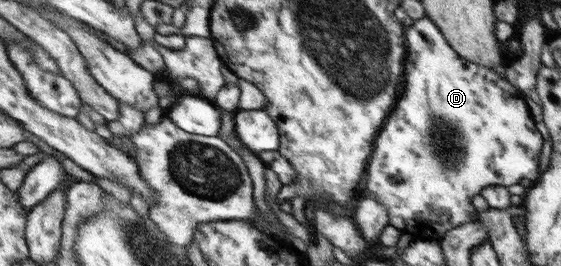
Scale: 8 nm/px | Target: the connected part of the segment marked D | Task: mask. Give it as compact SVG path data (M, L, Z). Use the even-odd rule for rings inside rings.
M426 16L415 20L407 30L408 39L408 76L406 76L406 92L404 96L398 100L392 116L388 118L388 124L384 126L384 132L380 132L378 140L376 140L376 148L372 154L372 164L368 166L368 186L367 190L376 197L376 201L380 203L390 215L390 224L398 228L404 233L410 234L415 240L434 240L439 241L447 235L449 230L479 220L479 214L472 204L474 196L482 196L482 191L487 186L500 184L502 186L514 186L520 184L520 180L528 178L534 183L540 178L538 170L540 170L540 154L542 154L542 134L536 129L536 121L532 118L532 112L524 99L525 94L516 88L507 78L505 79L498 71L472 63L464 59L452 45L447 41L441 28Z

